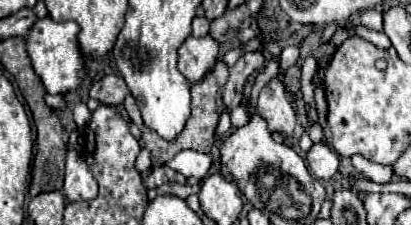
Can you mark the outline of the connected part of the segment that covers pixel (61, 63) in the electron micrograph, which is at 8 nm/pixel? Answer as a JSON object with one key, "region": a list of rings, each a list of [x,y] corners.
{"region":[[[52,17],[38,19],[26,37],[26,51],[32,61],[36,75],[42,79],[48,93],[68,93],[74,91],[84,77],[84,59],[76,41],[78,23],[74,21],[54,21]]]}

